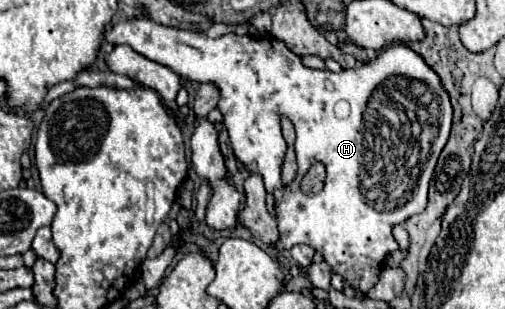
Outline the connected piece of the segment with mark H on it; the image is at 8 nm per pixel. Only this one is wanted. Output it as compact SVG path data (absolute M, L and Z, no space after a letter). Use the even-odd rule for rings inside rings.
M146 17L116 23L104 33L104 41L110 45L126 43L134 51L140 51L140 55L156 63L164 63L180 77L198 83L216 83L220 89L218 109L224 117L224 127L228 129L234 155L248 171L260 173L266 191L272 191L276 197L280 229L280 241L276 247L292 249L296 243L306 243L322 251L324 261L334 269L334 273L340 273L346 279L346 285L360 293L366 293L376 283L384 257L398 249L392 237L392 227L414 215L410 203L428 201L428 185L436 167L436 159L450 135L450 95L422 55L412 51L408 45L392 43L384 47L374 61L362 63L354 69L344 69L340 73L332 73L328 69L314 71L304 67L298 55L294 55L282 41L274 41L272 37L252 39L228 33L218 39L210 39L202 33L164 27ZM408 107L414 107L414 117L408 113ZM280 115L286 115L296 127L294 151L298 171L292 185L284 185L280 175L288 149L278 123ZM316 161L326 165L326 183L318 195L308 197L300 191L300 181Z

